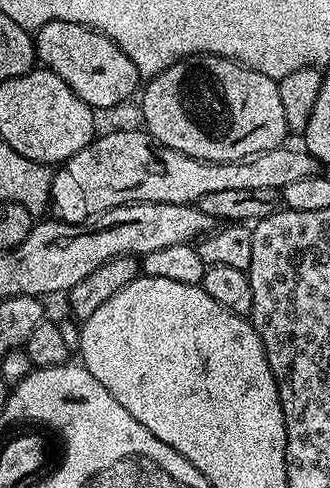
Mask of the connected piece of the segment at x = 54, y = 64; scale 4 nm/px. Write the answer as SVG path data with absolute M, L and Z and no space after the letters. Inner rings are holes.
M47 21L35 32L35 59L46 71L53 71L85 104L94 109L117 107L138 90L139 76L135 61L111 41L102 31L84 27L75 21ZM137 87L137 88L136 88Z

